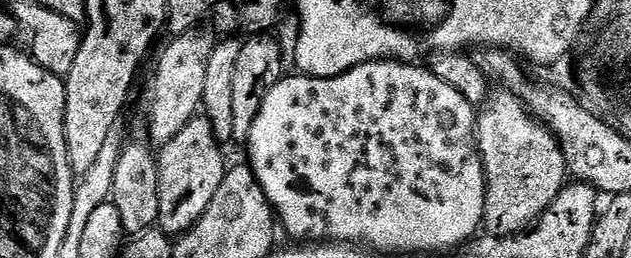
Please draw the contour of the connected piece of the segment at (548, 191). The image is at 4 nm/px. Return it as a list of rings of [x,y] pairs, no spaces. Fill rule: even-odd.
[[[501,89],[495,90],[486,102],[477,108],[474,137],[478,141],[478,156],[482,158],[486,178],[486,200],[482,218],[485,234],[507,239],[510,235],[520,235],[529,231],[556,201],[556,197],[568,182],[564,153],[560,149],[558,139],[547,129],[546,124],[539,123],[527,111],[521,100]]]

